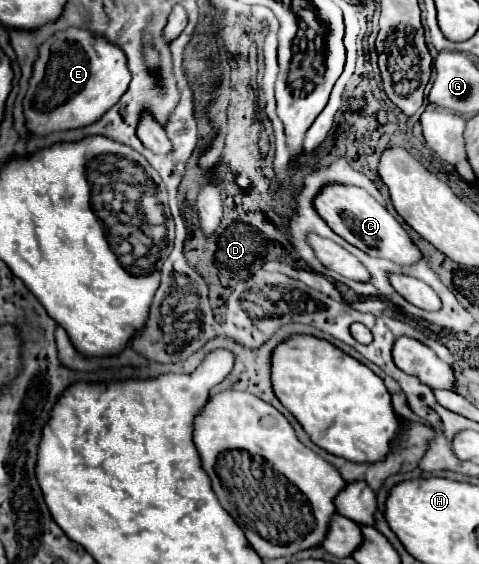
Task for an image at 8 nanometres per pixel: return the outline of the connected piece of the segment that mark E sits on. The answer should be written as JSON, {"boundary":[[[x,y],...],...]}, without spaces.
{"boundary":[[[69,28],[67,32],[49,38],[39,48],[39,58],[33,66],[33,78],[29,80],[29,90],[23,98],[27,130],[35,136],[49,136],[55,130],[75,130],[95,124],[111,106],[115,106],[115,102],[119,102],[129,80],[131,74],[121,48],[103,38],[91,36],[87,30]]]}

